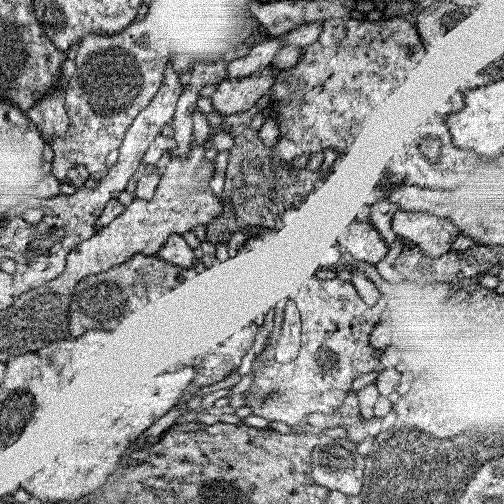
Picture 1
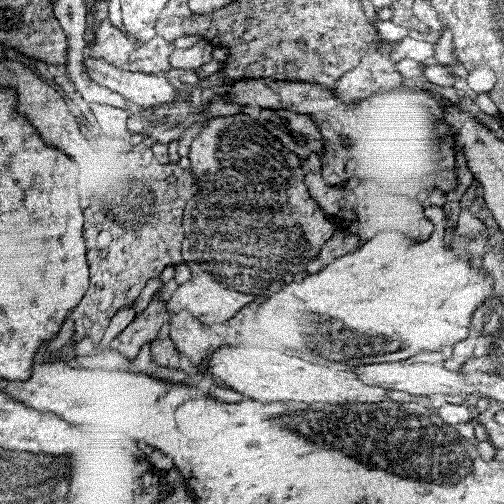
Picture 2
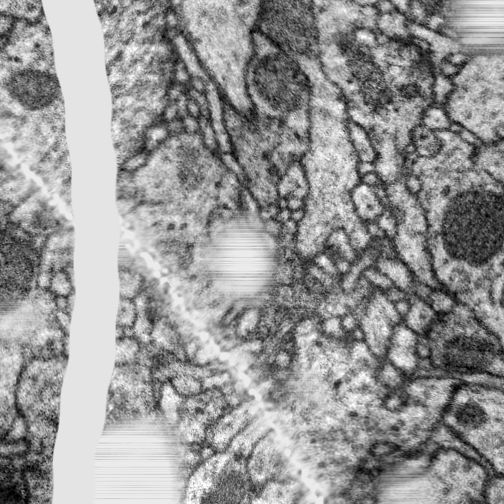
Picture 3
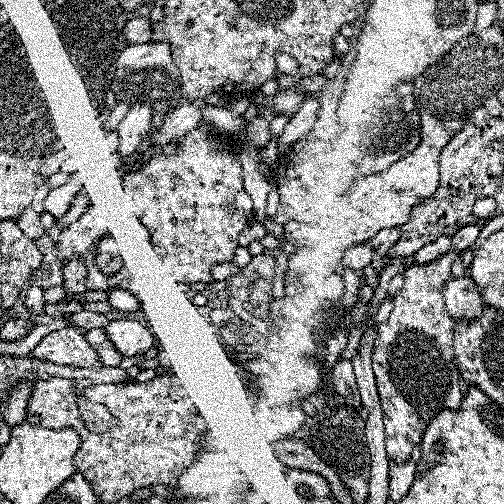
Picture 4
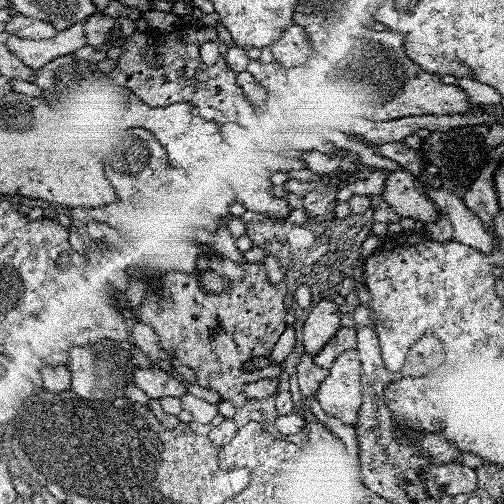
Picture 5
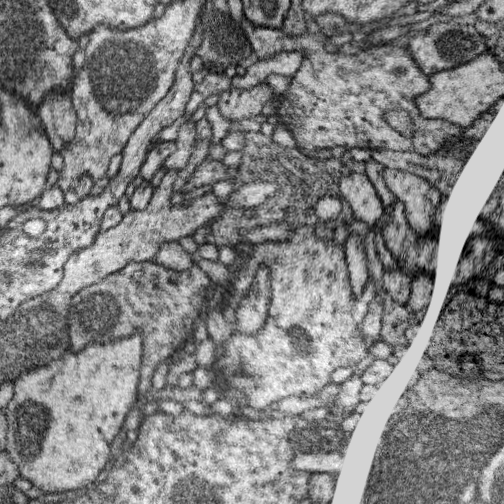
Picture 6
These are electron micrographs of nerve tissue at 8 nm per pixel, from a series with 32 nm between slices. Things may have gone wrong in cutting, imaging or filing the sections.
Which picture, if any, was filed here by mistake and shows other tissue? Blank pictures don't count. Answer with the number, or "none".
2

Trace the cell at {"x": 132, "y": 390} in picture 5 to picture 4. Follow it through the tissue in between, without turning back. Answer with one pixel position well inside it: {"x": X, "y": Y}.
{"x": 120, "y": 107}

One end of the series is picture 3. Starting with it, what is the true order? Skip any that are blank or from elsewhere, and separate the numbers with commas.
3, 1, 6, 5, 4

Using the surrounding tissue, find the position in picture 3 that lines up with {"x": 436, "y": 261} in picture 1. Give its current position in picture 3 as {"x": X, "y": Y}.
{"x": 200, "y": 424}

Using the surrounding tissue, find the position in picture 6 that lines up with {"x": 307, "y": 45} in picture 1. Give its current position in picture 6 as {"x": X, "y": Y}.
{"x": 289, "y": 73}

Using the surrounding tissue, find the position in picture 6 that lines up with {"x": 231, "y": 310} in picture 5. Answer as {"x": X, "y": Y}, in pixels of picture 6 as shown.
{"x": 286, "y": 311}

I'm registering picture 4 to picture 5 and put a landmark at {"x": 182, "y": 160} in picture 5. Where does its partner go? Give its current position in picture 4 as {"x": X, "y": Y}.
{"x": 366, "y": 193}

